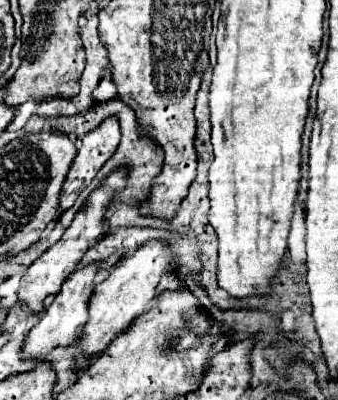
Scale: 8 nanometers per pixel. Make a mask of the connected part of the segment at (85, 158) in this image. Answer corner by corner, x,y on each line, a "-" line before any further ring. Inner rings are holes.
104,118
96,130
82,138
82,148
72,162
68,178
60,194
60,208
66,210
74,204
78,194
90,184
102,164
116,152
120,142
120,124
116,118

